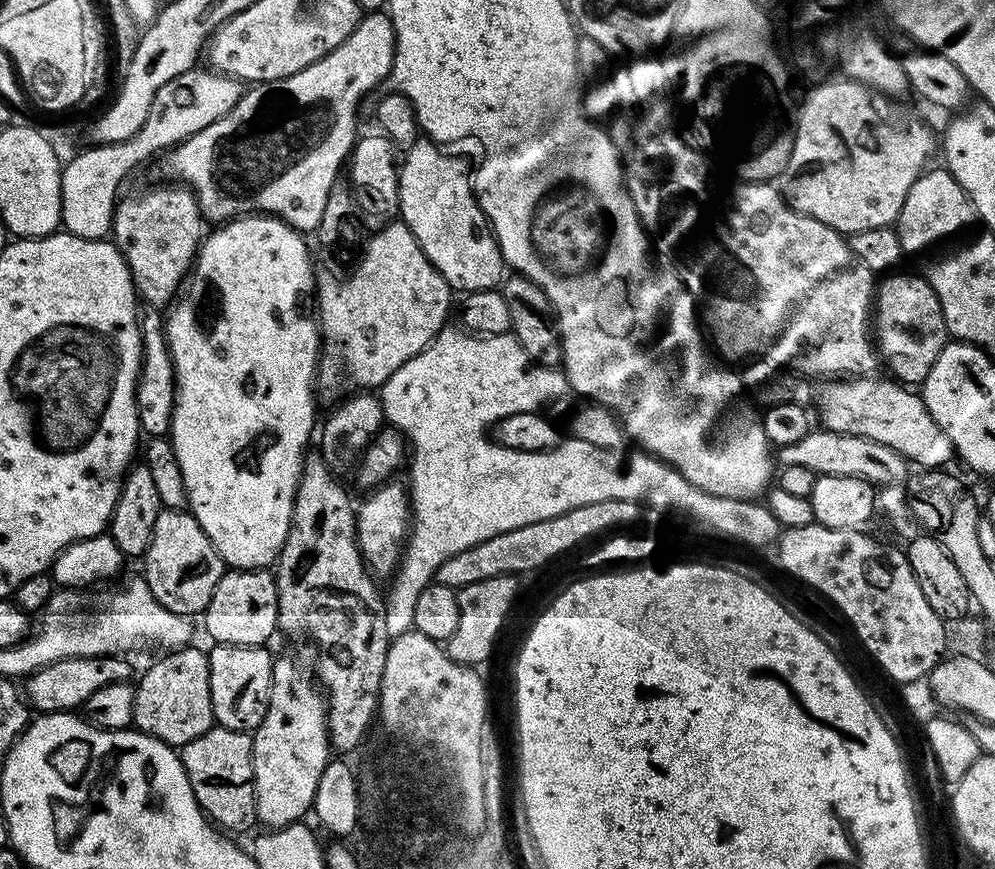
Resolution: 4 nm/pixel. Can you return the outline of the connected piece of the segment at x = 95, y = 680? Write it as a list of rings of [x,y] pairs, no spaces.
[[[123,655],[119,656],[79,656],[78,658],[66,658],[54,662],[50,666],[40,668],[27,677],[22,684],[22,692],[27,703],[37,713],[47,714],[50,712],[76,712],[83,709],[86,698],[90,694],[102,690],[102,686],[131,681],[132,668],[127,664]]]

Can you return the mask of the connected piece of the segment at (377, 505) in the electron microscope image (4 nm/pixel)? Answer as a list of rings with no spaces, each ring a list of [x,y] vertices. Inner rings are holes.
[[[385,482],[379,488],[369,491],[364,501],[359,501],[356,508],[356,540],[360,544],[360,553],[364,556],[364,562],[368,565],[369,573],[373,577],[385,578],[393,575],[394,569],[400,562],[402,549],[406,543],[406,537],[410,531],[410,492],[397,482]]]

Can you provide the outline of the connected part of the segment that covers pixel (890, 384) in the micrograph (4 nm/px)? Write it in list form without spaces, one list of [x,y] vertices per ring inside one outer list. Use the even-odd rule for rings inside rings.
[[[866,376],[855,378],[828,378],[815,389],[814,408],[820,411],[825,429],[847,436],[870,438],[902,454],[909,465],[920,470],[940,470],[954,460],[952,443],[946,433],[934,422],[924,405],[923,395],[914,393],[895,379],[876,380]]]

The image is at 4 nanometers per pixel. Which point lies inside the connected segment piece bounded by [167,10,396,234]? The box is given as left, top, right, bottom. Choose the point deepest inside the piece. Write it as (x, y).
(277, 152)

